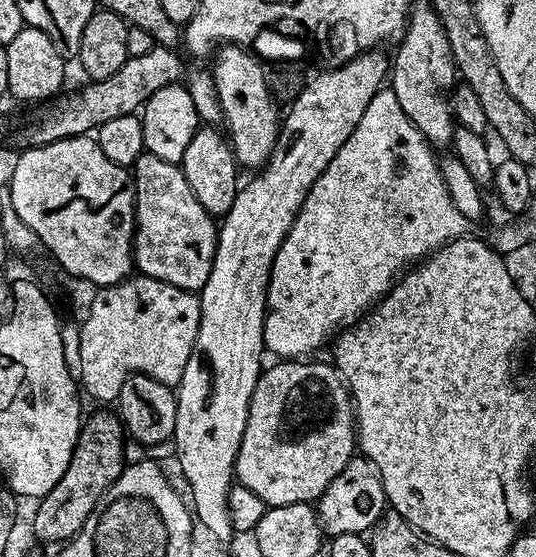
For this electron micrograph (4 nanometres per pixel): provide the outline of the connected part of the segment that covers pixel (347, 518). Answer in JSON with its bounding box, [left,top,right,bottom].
[316,456,387,538]

